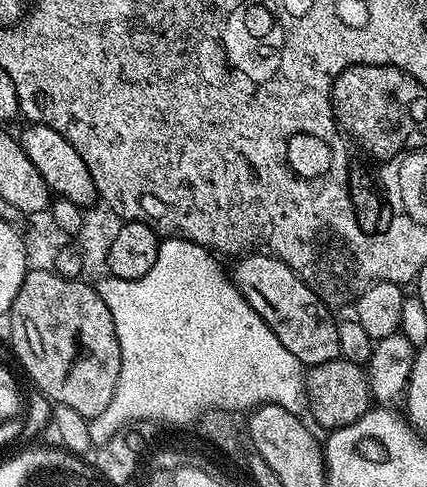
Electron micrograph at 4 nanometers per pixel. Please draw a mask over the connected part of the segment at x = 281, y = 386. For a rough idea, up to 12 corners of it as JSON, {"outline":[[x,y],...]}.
{"outline":[[160,241],[145,276],[94,283],[121,348],[91,439],[193,417],[306,415],[302,362],[212,251]]}

